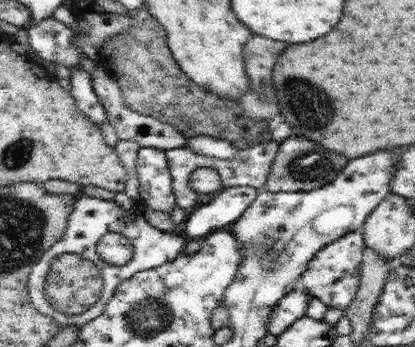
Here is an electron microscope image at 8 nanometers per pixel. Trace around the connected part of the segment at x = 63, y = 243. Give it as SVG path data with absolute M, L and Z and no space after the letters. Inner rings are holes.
M86 193L75 198L74 210L72 210L72 214L70 214L70 218L68 218L66 232L61 239L48 249L46 253L43 253L42 257L32 266L28 279L28 297L30 297L31 304L38 312L56 320L61 330L68 325L76 325L76 327L81 328L85 323L96 319L96 317L104 311L105 305L112 299L120 283L132 277L136 272L152 269L174 261L174 259L184 251L188 240L190 240L183 230L178 233L170 233L166 230L162 231L160 228L153 227L149 221L146 221L146 219L138 213L136 207L134 207L133 210L132 206L132 211L125 211L119 204L116 204L114 200L106 201L105 199L88 196ZM108 232L125 235L132 242L132 259L129 259L127 264L112 265L98 255L96 249L98 240ZM61 253L83 255L86 259L89 259L97 265L97 268L103 276L103 291L100 295L100 300L83 314L70 315L60 313L60 311L56 311L54 307L52 307L51 302L44 297L44 286L46 286L46 278L50 271L52 259Z

